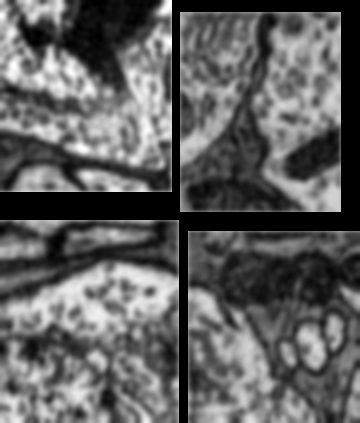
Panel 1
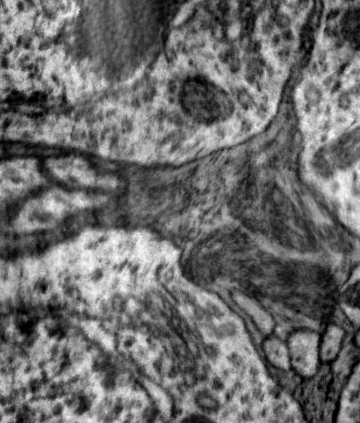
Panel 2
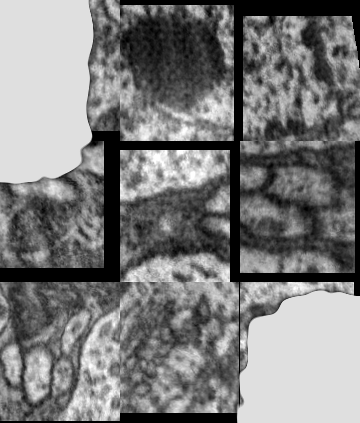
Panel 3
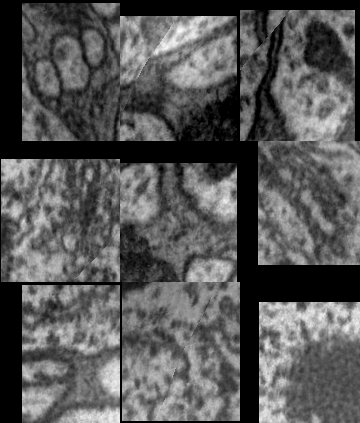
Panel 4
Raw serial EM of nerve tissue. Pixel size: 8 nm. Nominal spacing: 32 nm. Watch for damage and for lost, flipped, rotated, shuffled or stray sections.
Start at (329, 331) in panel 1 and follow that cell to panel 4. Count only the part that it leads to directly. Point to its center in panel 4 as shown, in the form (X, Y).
(94, 44)

